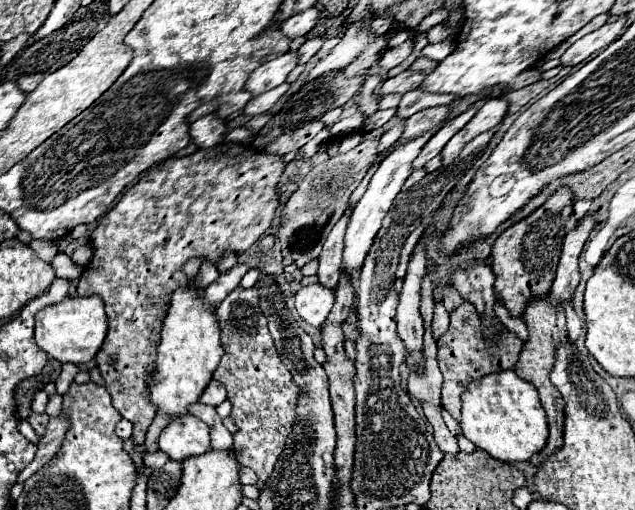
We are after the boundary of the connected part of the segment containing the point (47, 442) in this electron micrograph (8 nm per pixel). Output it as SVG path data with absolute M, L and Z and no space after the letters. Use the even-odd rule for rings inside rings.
M55 417L55 419L49 421L47 431L45 431L45 435L41 437L41 441L37 445L35 459L19 473L19 483L27 481L37 469L47 465L57 455L57 449L61 447L61 441L65 439L65 429L67 427L69 427L69 417Z

